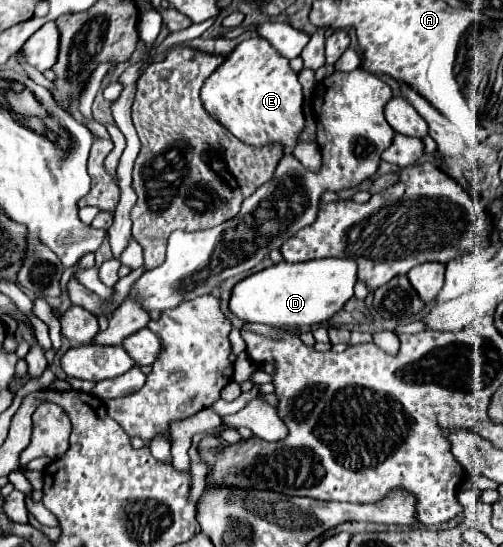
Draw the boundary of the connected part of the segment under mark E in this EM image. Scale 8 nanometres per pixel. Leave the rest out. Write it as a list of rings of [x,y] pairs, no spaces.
[[[259,36],[243,40],[231,54],[225,56],[225,62],[205,80],[205,86],[201,90],[201,100],[203,100],[205,110],[221,126],[225,126],[241,142],[251,144],[251,146],[281,142],[281,144],[285,144],[285,154],[291,154],[293,146],[295,146],[295,138],[305,128],[303,92],[301,92],[297,74],[291,70],[289,60],[285,56],[281,56],[265,38],[259,38]]]

